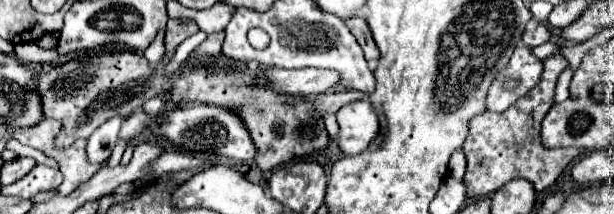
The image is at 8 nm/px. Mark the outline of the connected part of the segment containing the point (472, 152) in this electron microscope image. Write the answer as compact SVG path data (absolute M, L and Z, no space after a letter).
M555 55L543 61L543 79L539 81L539 87L535 91L529 91L519 99L515 105L511 105L503 113L491 113L483 111L475 115L469 121L469 135L465 139L465 155L467 155L467 197L485 197L489 193L495 193L499 187L513 179L527 179L533 183L537 191L543 191L555 183L555 179L563 173L563 169L581 155L577 147L565 147L565 149L545 149L539 139L539 127L545 117L545 113L553 105L555 95L555 83L559 73L567 67L565 57Z

